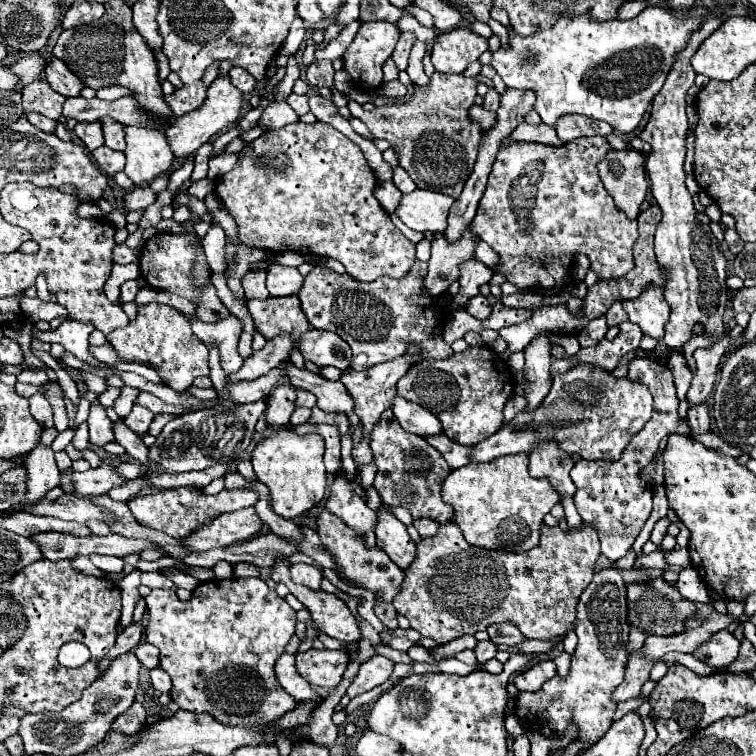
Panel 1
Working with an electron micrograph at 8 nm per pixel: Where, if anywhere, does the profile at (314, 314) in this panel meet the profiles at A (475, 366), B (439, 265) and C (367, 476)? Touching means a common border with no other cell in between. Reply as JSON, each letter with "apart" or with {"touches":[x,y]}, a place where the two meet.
{"A":{"touches":[433,359]},"B":{"touches":[425,285]},"C":"apart"}

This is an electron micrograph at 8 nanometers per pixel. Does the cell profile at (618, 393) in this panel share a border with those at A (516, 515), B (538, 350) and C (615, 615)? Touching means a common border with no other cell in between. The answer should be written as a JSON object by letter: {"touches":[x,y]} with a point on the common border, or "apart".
{"A":{"touches":[498,457]},"B":{"touches":[543,399]},"C":"apart"}

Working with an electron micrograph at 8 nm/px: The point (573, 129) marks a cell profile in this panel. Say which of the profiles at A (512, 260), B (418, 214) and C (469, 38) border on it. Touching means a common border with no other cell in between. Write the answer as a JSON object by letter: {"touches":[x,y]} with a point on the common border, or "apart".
{"A":{"touches":[585,136]},"B":"apart","C":"apart"}

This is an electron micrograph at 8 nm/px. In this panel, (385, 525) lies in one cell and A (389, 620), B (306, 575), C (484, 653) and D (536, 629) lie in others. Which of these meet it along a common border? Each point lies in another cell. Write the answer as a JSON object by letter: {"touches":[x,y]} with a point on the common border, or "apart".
{"A":"apart","B":"apart","C":"apart","D":{"touches":[412,560]}}

